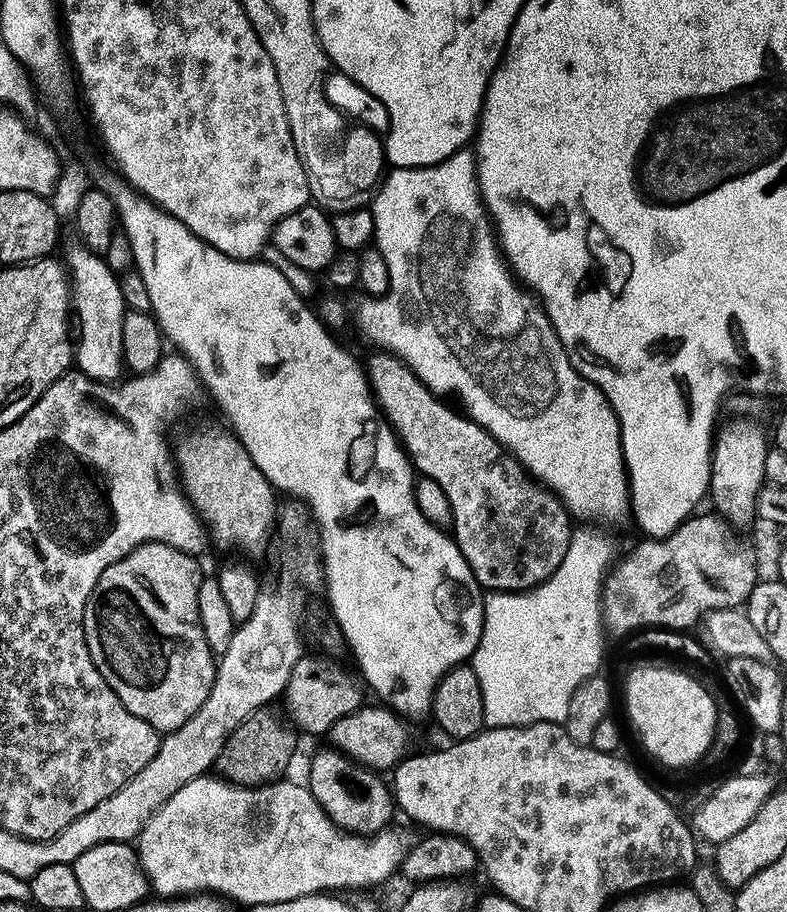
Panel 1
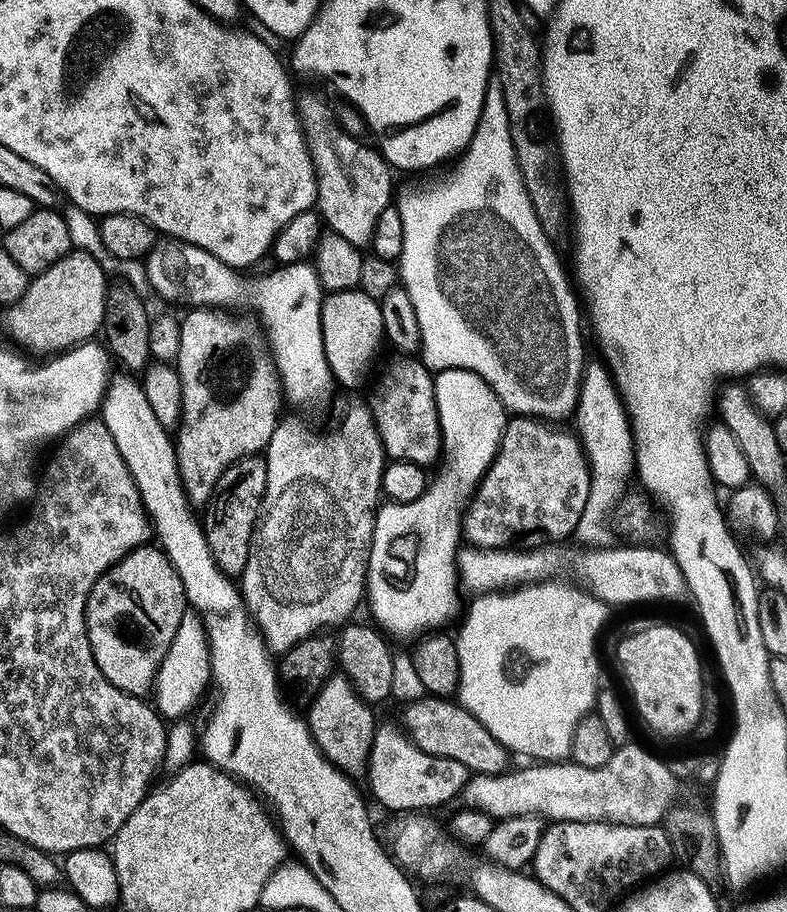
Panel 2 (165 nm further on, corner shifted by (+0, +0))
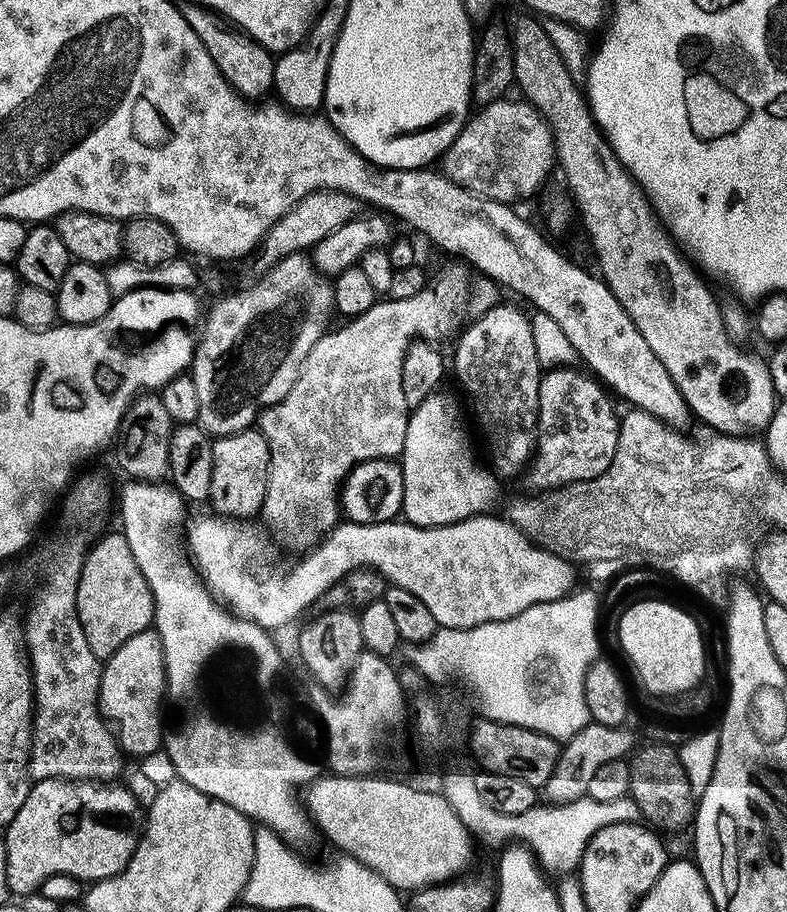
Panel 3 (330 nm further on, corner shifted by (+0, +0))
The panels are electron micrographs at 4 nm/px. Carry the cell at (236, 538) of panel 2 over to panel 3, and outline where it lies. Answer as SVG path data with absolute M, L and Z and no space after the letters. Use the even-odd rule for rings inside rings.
M251 428L233 435L217 437L212 443L211 508L228 519L251 519L262 509L267 490L271 452L267 438Z

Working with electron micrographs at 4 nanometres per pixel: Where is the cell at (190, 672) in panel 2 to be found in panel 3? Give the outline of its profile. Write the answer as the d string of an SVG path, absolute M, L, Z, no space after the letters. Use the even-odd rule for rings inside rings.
M154 628L140 631L127 639L115 652L107 657L100 678L100 713L105 719L115 722L120 747L136 758L144 757L161 749L164 742L162 734L162 696L167 693L167 672L164 668L164 647Z

